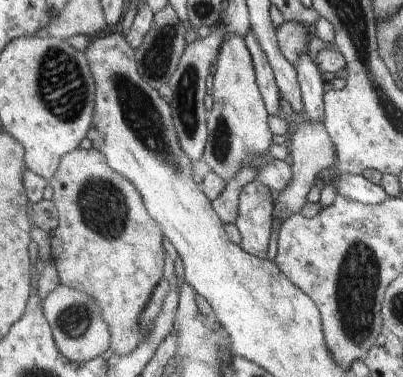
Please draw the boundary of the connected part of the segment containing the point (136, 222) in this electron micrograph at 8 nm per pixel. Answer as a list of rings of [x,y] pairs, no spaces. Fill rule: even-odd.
[[[79,147],[64,154],[48,184],[53,188],[51,201],[58,210],[58,225],[50,234],[50,258],[57,269],[60,284],[93,297],[109,327],[110,350],[117,356],[127,356],[143,340],[140,318],[143,310],[152,305],[153,289],[163,277],[166,252],[162,245],[165,239],[162,228],[147,212],[133,183],[114,171],[105,155],[96,148]]]

